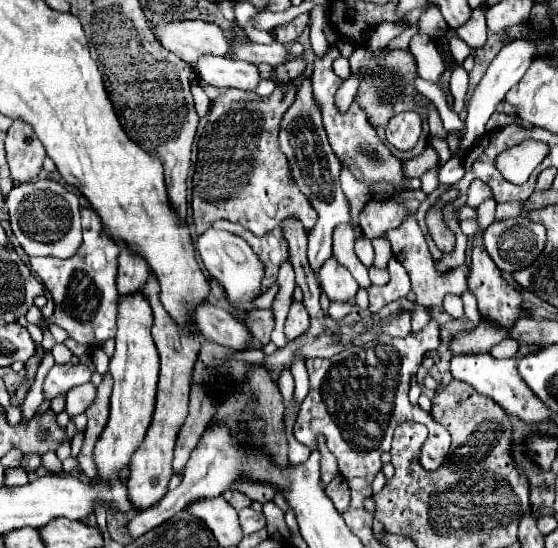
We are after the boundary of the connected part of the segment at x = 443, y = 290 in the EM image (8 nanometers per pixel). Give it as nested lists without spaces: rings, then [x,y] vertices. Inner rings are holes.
[[[406,214],[404,222],[396,228],[396,230],[388,230],[384,232],[384,238],[392,244],[392,252],[394,258],[398,262],[402,262],[402,266],[406,268],[406,272],[410,274],[410,282],[412,282],[412,290],[416,292],[416,302],[422,306],[434,306],[434,310],[438,310],[442,306],[442,298],[446,294],[462,294],[468,288],[468,280],[466,280],[466,270],[464,266],[456,266],[448,272],[440,272],[434,264],[434,258],[428,250],[426,238],[418,226],[416,214]]]

